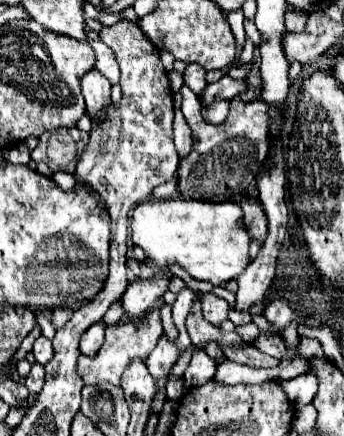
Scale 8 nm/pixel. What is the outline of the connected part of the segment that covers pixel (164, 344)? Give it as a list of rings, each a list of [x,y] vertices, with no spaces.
[[[160,337],[158,345],[154,347],[154,351],[148,355],[148,371],[156,381],[156,397],[152,399],[152,409],[150,415],[160,415],[162,405],[166,401],[166,381],[170,377],[170,371],[174,367],[178,359],[178,349],[174,343],[170,343],[166,337]]]

